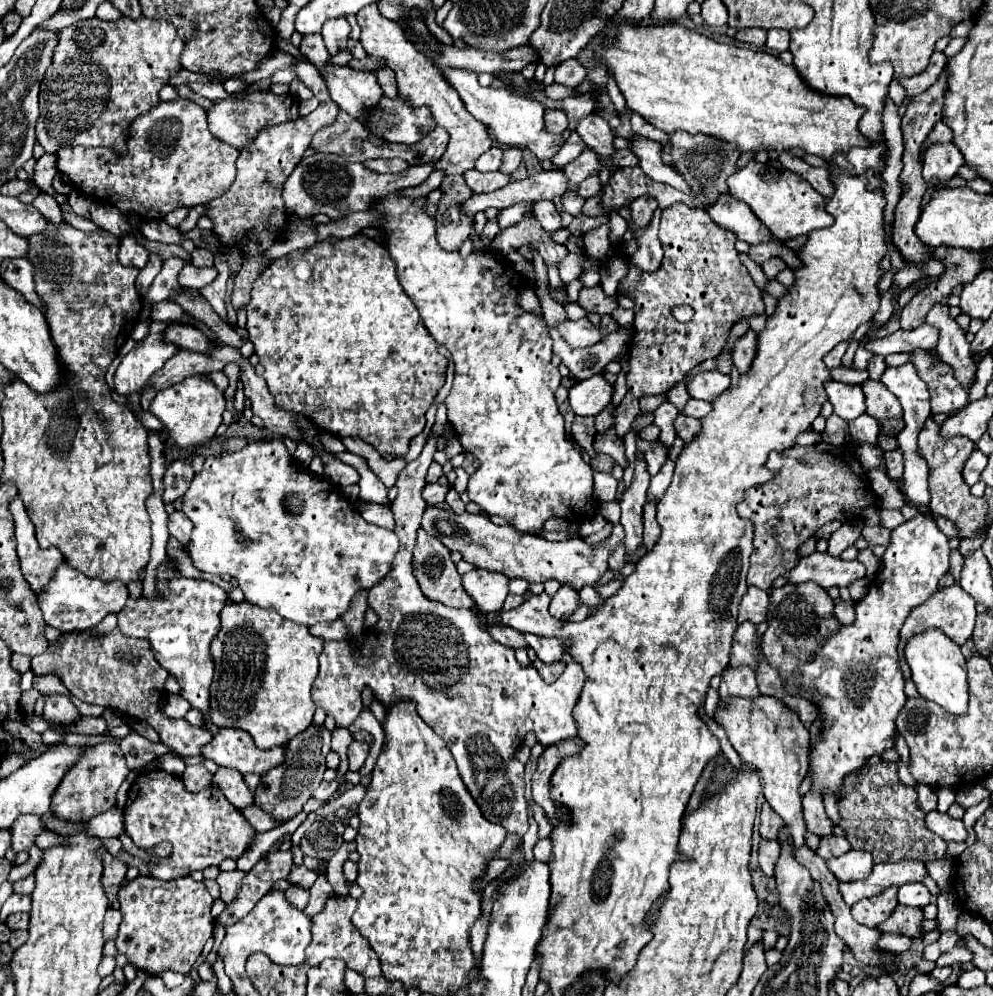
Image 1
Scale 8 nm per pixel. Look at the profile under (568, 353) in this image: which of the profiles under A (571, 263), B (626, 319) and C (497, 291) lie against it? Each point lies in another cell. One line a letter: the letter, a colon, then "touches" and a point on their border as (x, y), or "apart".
A: apart
B: touches (625, 328)
C: touches (552, 340)

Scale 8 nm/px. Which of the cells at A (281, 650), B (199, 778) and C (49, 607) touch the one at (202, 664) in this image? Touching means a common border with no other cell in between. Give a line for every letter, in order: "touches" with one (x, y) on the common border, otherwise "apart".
A: touches (213, 664)
B: apart
C: touches (123, 605)

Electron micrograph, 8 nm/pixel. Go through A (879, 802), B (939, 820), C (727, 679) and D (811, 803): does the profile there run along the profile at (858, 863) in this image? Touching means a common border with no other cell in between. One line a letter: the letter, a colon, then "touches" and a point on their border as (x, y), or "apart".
A: touches (865, 852)
B: apart
C: apart
D: apart

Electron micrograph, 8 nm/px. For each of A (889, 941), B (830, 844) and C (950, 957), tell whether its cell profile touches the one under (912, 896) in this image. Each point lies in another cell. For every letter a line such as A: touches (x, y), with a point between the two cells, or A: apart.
A: apart
B: apart
C: apart

